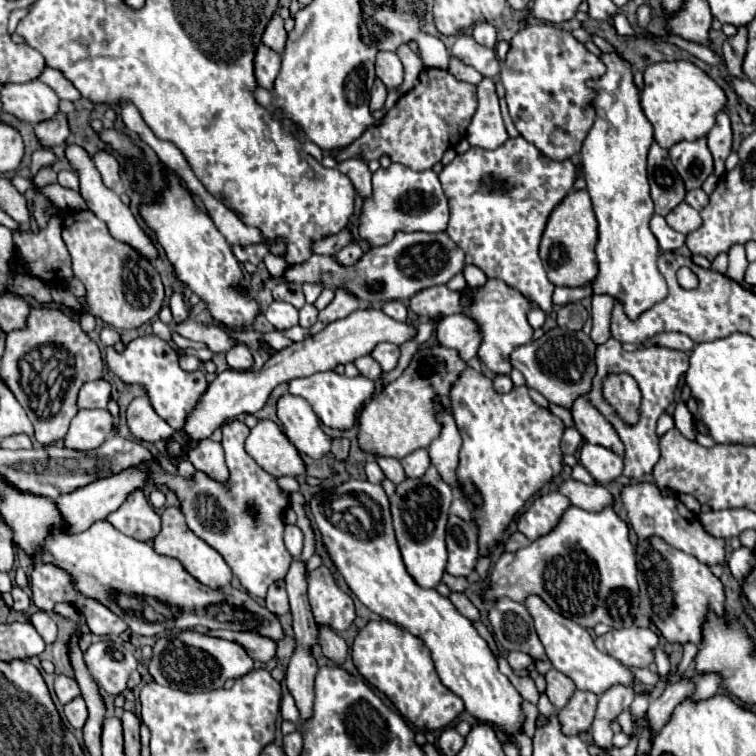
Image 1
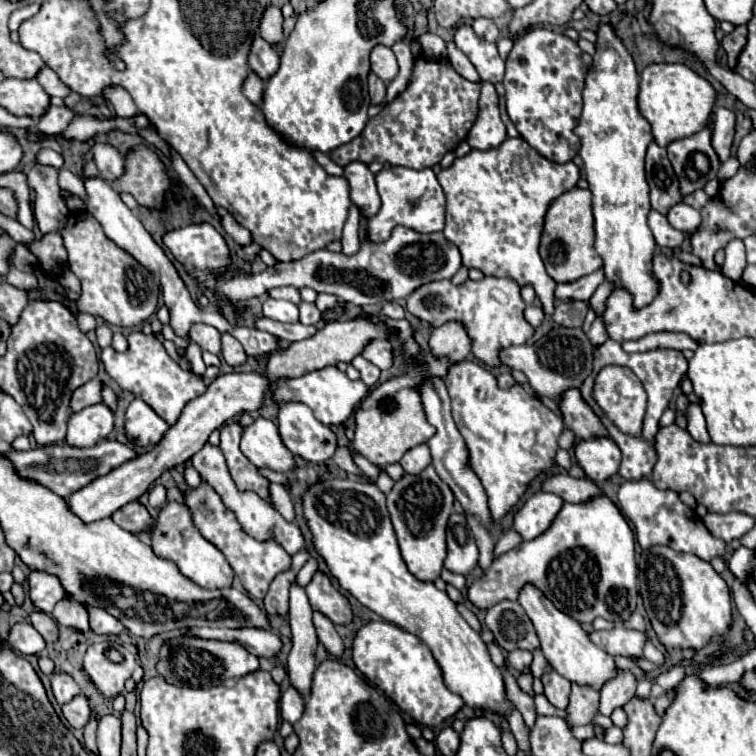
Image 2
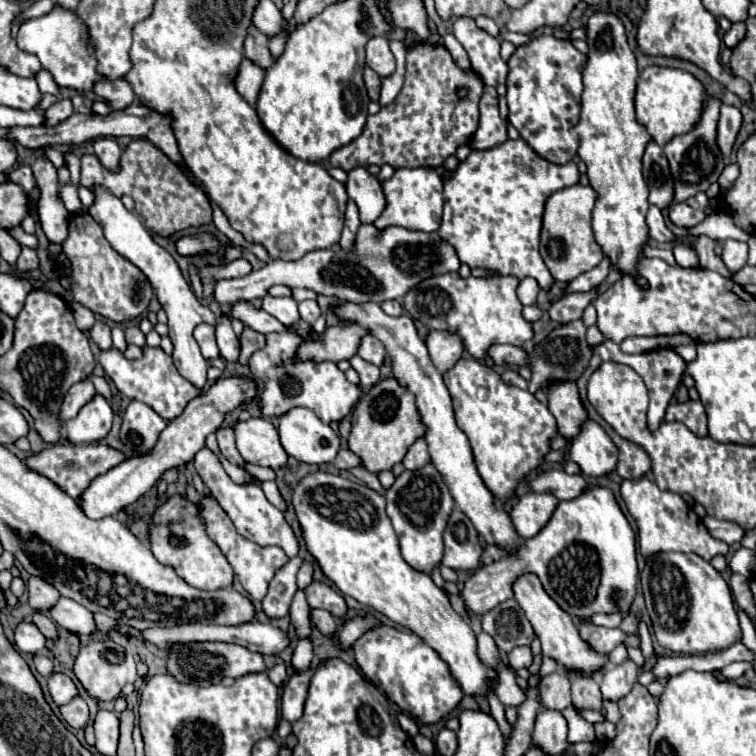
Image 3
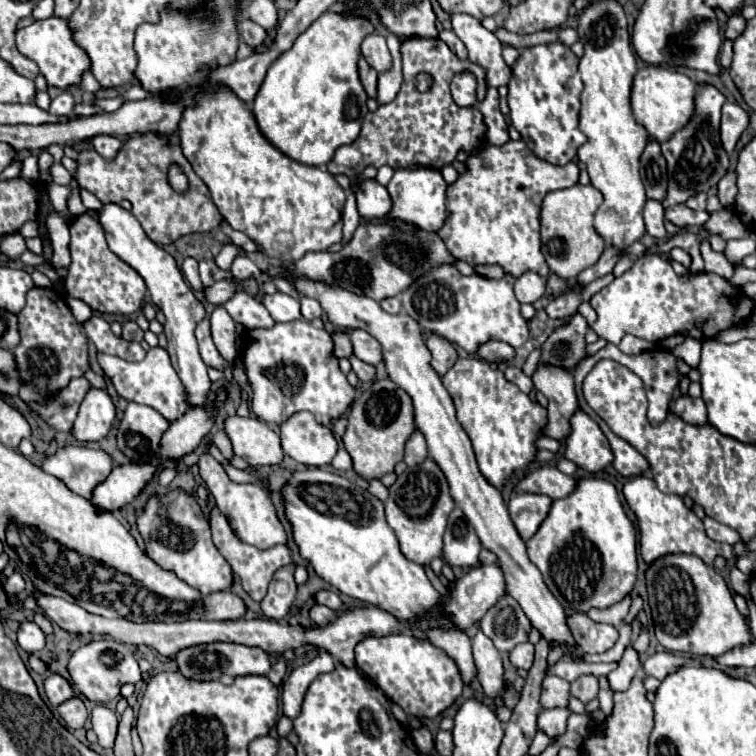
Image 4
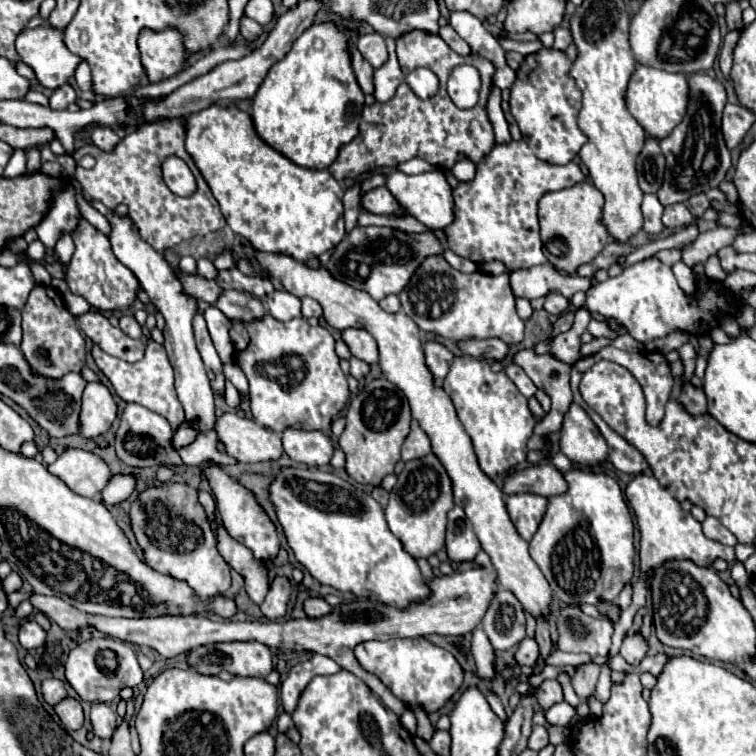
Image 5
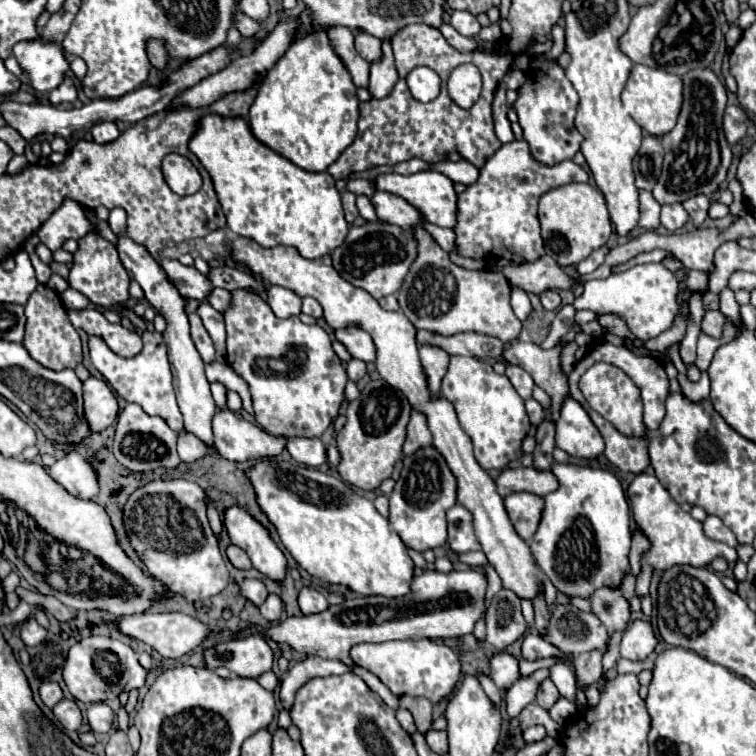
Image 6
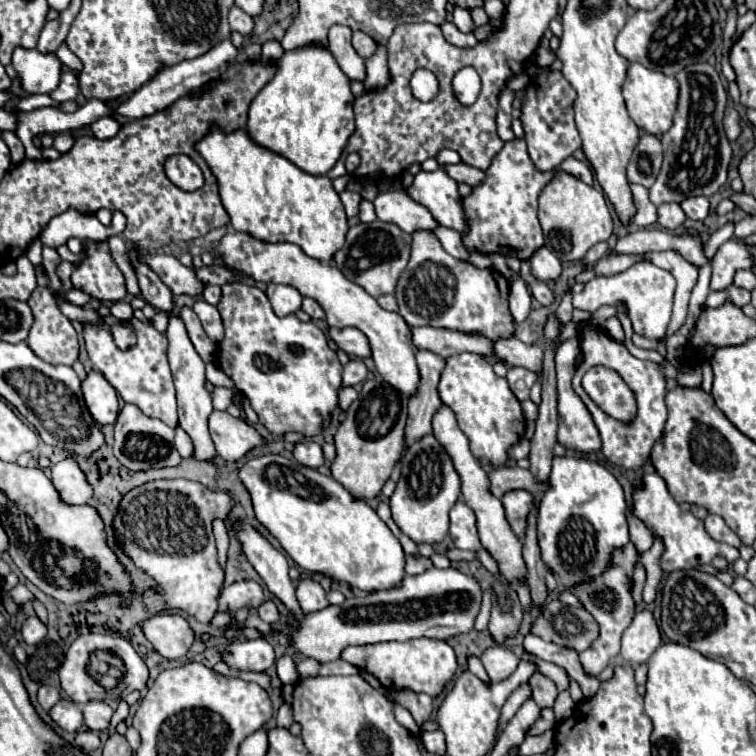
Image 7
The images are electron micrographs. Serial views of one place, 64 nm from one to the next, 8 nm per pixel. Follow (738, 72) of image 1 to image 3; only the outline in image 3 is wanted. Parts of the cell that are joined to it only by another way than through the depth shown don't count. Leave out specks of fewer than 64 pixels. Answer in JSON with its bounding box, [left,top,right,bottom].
[724,22,746,48]

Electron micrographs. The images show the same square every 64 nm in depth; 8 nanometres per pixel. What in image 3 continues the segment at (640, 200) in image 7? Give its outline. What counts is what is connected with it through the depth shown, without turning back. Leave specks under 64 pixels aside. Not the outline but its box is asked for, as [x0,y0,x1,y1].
[646,206,676,244]

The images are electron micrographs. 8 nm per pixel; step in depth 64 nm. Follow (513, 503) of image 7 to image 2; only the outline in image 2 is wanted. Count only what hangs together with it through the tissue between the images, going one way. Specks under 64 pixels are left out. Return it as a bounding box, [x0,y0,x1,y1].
[514,492,564,540]

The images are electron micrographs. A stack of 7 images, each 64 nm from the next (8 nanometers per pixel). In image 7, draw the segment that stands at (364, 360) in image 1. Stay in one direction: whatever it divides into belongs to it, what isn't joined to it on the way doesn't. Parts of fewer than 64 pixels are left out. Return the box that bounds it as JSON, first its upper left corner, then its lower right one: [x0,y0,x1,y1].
[344,360,368,386]

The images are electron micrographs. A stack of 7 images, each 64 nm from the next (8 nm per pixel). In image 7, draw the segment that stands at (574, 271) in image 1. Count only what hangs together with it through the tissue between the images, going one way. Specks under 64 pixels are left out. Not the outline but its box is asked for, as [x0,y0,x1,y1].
[538,172,612,262]

